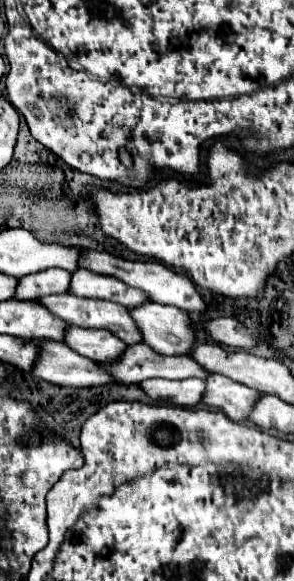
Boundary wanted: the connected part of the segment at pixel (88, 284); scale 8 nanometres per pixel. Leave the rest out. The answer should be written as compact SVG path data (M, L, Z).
M79 269L73 273L73 287L71 293L77 297L89 297L89 299L107 299L113 303L119 303L127 309L141 307L145 301L151 301L141 289L125 285L117 277L109 275L97 275L89 269Z

